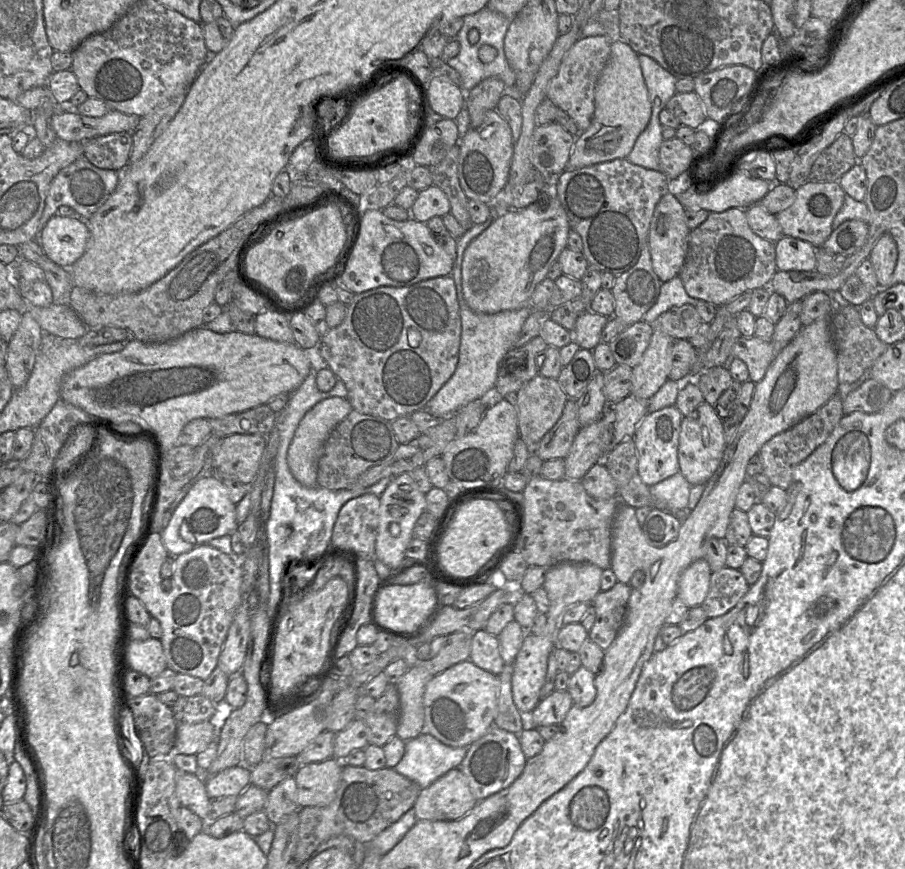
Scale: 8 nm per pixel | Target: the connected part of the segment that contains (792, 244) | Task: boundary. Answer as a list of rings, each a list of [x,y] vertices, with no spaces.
[[[783,236],[775,243],[775,263],[779,271],[813,271],[816,266],[815,247],[809,242]]]

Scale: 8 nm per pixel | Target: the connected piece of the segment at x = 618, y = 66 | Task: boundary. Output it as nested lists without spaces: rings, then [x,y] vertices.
[[[613,38],[610,56],[595,88],[595,111],[589,128],[581,132],[568,161],[568,169],[627,158],[651,118],[651,102],[638,54],[622,39]]]

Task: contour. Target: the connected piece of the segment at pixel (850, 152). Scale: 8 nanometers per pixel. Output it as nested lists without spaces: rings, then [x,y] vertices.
[[[844,132],[824,149],[814,161],[810,182],[838,182],[839,179],[857,164],[852,138]]]

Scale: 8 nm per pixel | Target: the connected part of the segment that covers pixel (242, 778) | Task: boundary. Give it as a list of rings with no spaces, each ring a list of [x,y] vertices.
[[[240,764],[206,778],[206,792],[210,800],[239,796],[250,785],[250,770],[246,765]]]

